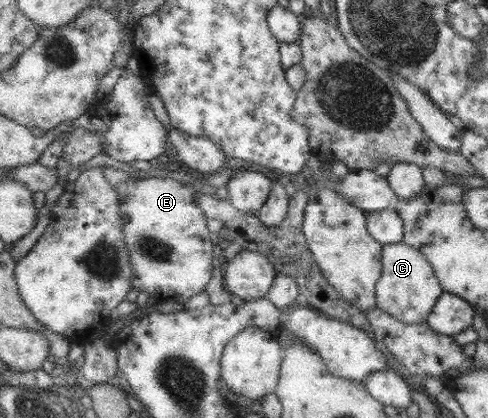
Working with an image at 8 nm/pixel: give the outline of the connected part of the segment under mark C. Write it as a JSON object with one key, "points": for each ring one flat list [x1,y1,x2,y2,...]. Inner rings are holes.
{"points":[[399,242,382,245,381,264,381,276,375,284,377,306,399,322,405,322,405,324,427,323,427,316,433,310,437,298,443,293,443,288,427,258,415,247]]}

